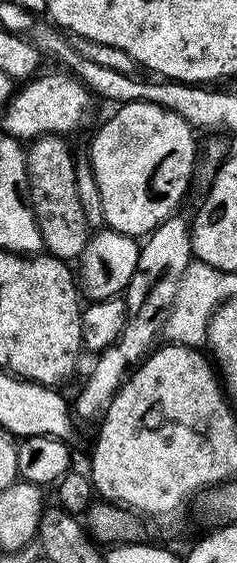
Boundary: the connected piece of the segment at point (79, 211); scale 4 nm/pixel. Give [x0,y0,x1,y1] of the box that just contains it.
[25,135,92,261]

